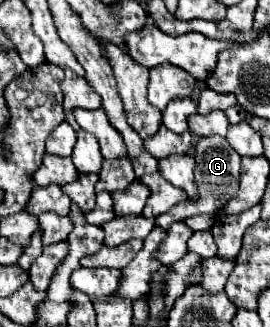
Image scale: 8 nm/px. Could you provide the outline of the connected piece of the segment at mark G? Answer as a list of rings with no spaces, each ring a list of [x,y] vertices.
[[[212,135],[212,137],[202,137],[198,143],[196,143],[196,169],[194,169],[194,175],[196,175],[196,183],[198,183],[198,189],[200,189],[200,199],[198,201],[182,201],[178,205],[174,205],[170,211],[166,211],[164,215],[156,217],[156,227],[162,227],[162,229],[168,229],[170,223],[176,223],[176,221],[182,221],[186,217],[192,217],[192,215],[204,215],[204,213],[218,213],[222,209],[222,205],[232,199],[236,193],[238,193],[238,179],[240,179],[240,157],[234,149],[230,149],[228,141],[218,137],[218,135]]]

